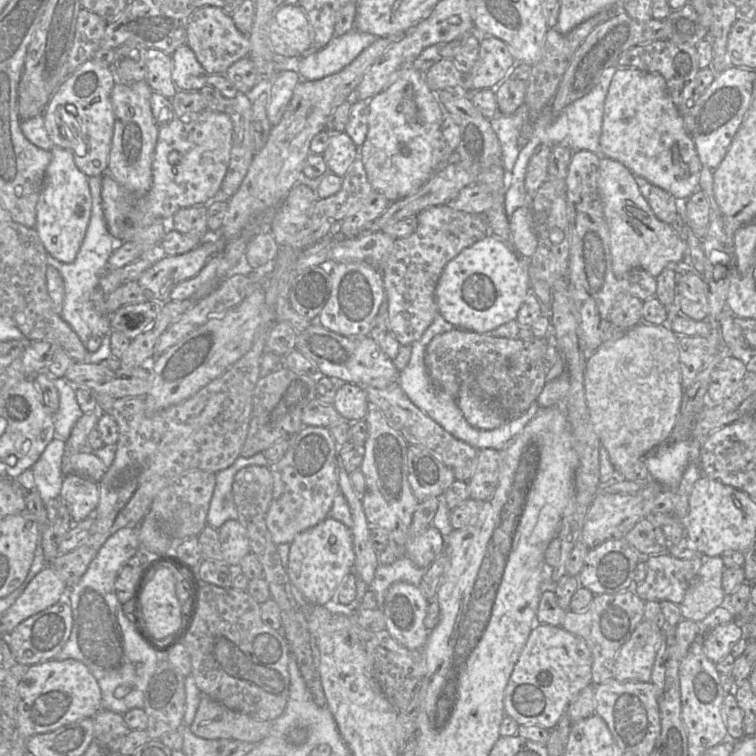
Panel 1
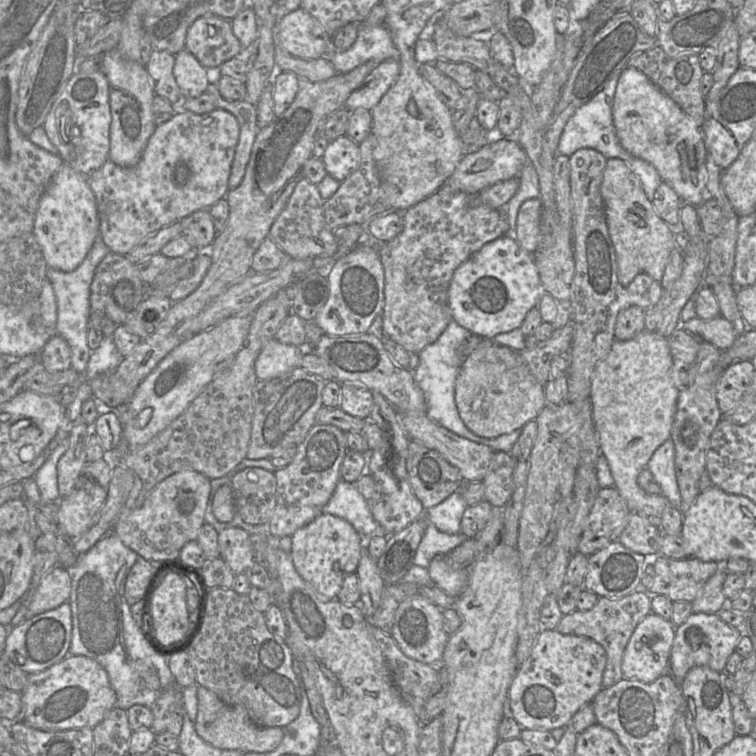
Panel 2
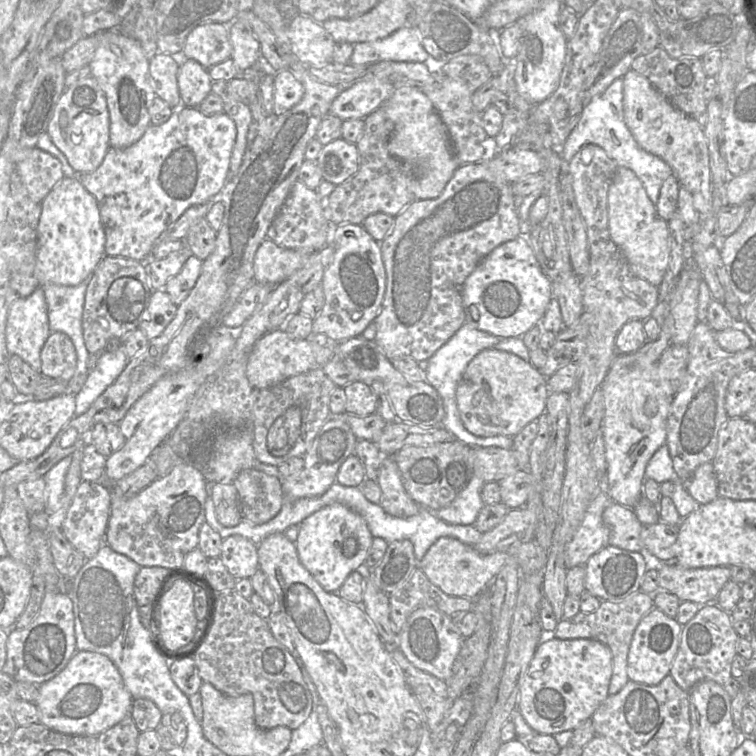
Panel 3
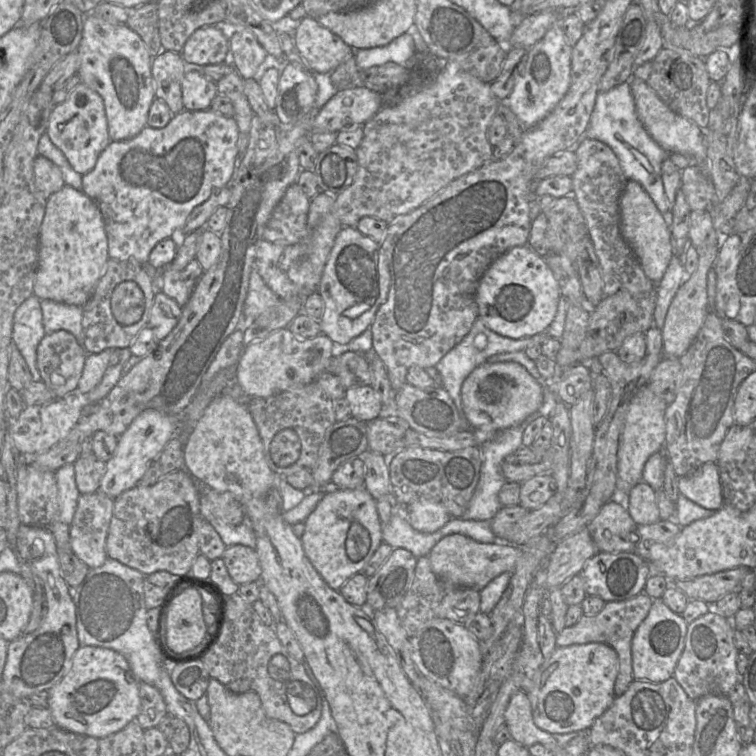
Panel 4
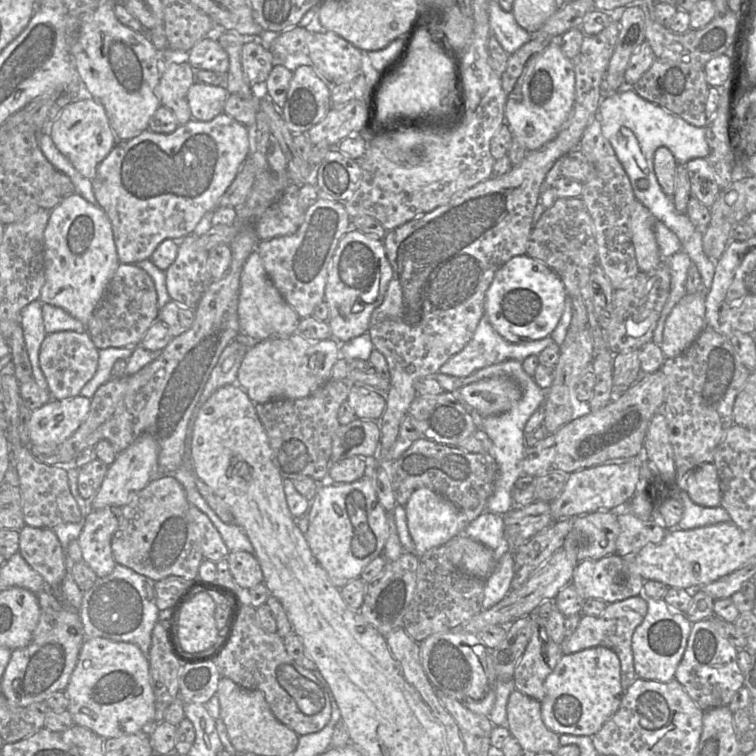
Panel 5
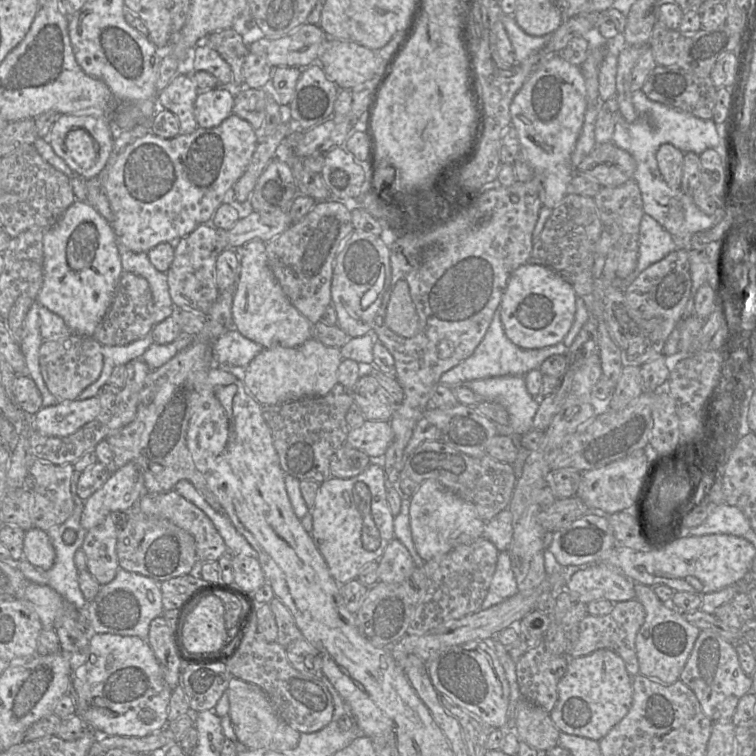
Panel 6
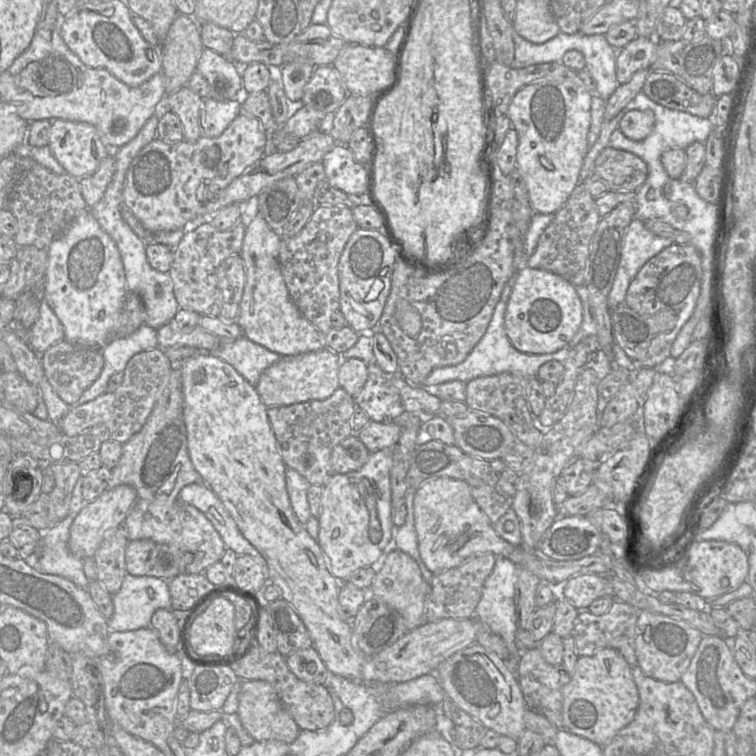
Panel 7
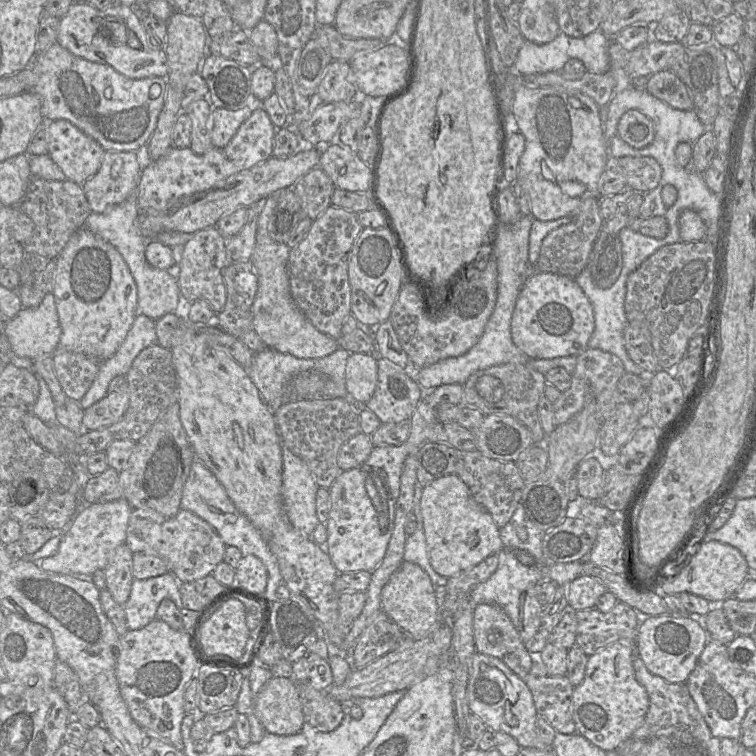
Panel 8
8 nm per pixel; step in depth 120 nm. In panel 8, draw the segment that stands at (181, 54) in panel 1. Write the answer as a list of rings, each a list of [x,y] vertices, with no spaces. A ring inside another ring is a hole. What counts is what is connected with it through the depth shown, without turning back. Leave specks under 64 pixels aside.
[[[247,107],[237,110],[213,108],[211,116],[211,142],[213,147],[225,147],[236,134],[240,125],[252,114]]]

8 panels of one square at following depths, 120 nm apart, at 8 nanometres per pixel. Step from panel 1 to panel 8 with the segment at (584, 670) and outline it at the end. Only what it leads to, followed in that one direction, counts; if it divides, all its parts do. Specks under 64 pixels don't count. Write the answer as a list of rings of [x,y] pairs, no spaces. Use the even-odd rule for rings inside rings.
[[[613,643],[588,657],[583,681],[573,690],[571,712],[577,733],[605,752],[617,750],[644,722],[649,698],[634,677],[632,645]]]

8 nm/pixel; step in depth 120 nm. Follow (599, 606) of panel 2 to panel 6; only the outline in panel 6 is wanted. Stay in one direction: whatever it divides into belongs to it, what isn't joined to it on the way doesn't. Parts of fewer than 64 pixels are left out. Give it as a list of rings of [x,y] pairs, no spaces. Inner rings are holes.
[[[637,599],[617,602],[611,611],[603,616],[587,614],[578,624],[578,639],[570,657],[586,656],[598,649],[608,649],[617,653],[625,663],[627,673],[633,678],[639,674],[639,664],[635,650],[635,638],[644,622],[645,610]]]

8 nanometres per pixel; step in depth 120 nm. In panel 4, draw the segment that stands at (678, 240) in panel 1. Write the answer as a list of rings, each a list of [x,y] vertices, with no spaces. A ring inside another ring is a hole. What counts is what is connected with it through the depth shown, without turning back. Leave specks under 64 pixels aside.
[[[627,180],[620,198],[620,232],[639,260],[646,277],[658,284],[672,257],[673,241],[667,225],[667,217],[659,212],[645,189],[634,180]]]

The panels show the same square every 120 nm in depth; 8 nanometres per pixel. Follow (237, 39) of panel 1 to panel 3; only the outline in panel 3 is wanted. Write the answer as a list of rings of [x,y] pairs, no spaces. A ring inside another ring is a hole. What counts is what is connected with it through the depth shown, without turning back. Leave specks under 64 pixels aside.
[[[216,22],[195,27],[183,48],[186,58],[197,61],[206,69],[231,58],[232,52],[228,25]]]

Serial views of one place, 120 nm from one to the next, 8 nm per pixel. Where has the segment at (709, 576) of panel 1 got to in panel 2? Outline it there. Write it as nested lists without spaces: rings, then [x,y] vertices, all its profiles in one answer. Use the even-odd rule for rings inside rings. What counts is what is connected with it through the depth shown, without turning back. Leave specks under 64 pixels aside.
[[[719,568],[705,583],[694,601],[691,602],[692,613],[716,614],[727,605],[723,594],[723,582],[726,571]]]

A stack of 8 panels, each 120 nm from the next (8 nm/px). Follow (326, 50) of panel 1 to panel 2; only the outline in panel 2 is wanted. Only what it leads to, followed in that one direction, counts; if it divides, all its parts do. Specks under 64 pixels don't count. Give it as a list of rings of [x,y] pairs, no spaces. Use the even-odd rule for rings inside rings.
[[[358,25],[357,38],[346,51],[331,50],[322,58],[328,59],[338,74],[345,74],[358,66],[374,61],[381,63],[388,59],[398,59],[389,29],[385,26]]]

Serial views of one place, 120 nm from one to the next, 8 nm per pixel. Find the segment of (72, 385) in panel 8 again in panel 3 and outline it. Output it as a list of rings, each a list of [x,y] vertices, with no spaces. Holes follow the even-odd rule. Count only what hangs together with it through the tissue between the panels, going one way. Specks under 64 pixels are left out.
[[[52,332],[44,343],[41,353],[41,374],[69,382],[76,369],[74,345],[63,332]]]

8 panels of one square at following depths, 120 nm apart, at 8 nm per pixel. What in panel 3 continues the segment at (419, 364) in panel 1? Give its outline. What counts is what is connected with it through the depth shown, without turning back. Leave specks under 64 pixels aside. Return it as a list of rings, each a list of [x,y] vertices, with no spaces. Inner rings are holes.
[[[465,322],[460,329],[428,359],[428,367],[425,371],[426,381],[438,391],[446,413],[441,426],[451,432],[457,440],[461,440],[471,447],[496,446],[504,449],[512,449],[513,447],[513,437],[505,435],[481,437],[469,432],[463,425],[456,400],[458,383],[470,361],[482,350],[493,348],[503,338],[504,337],[497,337],[488,332],[479,330],[471,323]]]

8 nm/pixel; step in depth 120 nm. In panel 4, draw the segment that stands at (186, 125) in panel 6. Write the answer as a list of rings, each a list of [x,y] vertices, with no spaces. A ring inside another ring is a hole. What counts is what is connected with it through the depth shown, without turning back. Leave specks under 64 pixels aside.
[[[162,50],[152,59],[152,76],[157,99],[164,101],[172,114],[184,110],[182,80],[187,70],[199,70],[203,66],[188,64],[180,52]]]

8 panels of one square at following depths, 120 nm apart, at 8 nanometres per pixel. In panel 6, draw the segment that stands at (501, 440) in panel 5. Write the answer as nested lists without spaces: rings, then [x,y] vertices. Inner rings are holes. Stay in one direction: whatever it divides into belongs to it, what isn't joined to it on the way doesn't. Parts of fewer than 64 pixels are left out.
[[[498,376],[487,379],[465,381],[458,383],[458,386],[466,387],[472,390],[480,400],[495,402],[502,405],[509,415],[509,426],[512,430],[510,437],[514,444],[519,448],[519,453],[516,461],[512,464],[516,479],[521,475],[522,468],[527,456],[527,450],[525,450],[520,444],[520,436],[533,429],[533,418],[539,407],[539,399],[533,397],[526,388],[524,376]]]

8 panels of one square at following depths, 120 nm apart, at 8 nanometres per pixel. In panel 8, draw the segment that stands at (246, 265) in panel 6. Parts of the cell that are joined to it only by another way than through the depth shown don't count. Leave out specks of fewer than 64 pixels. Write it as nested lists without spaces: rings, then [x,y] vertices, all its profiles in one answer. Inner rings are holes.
[[[271,194],[257,223],[256,243],[250,262],[258,278],[258,290],[253,302],[253,330],[270,349],[301,359],[319,359],[339,347],[337,340],[317,330],[294,302],[290,292],[288,258],[290,248],[273,240],[269,234],[269,221],[277,205],[277,194]]]

